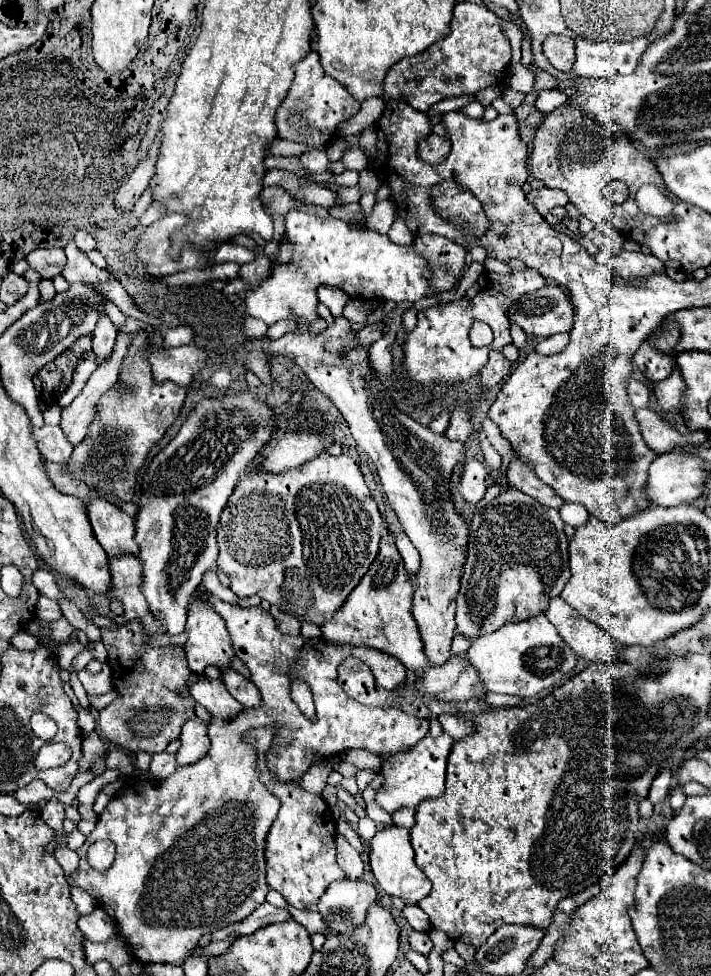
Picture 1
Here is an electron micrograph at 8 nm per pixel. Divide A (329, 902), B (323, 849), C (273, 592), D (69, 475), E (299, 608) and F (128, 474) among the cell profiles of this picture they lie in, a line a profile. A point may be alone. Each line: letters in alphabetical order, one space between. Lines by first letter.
A
B
C E
D F

